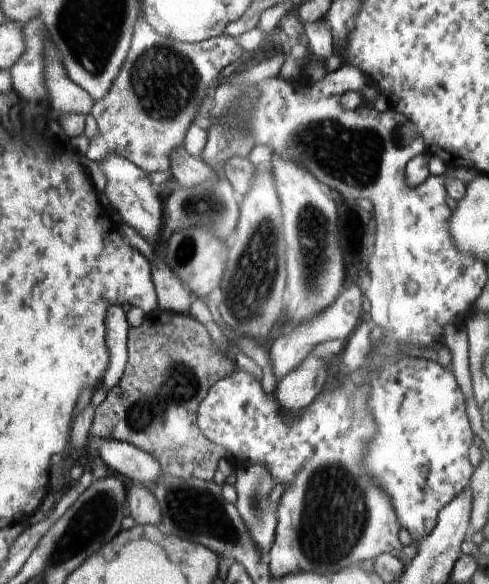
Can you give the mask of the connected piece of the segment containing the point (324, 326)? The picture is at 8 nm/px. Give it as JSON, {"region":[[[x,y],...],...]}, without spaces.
{"region":[[[351,284],[351,286],[347,286],[347,290],[343,290],[343,292],[339,294],[338,300],[335,301],[335,304],[331,306],[331,308],[323,310],[323,314],[319,314],[319,316],[313,318],[311,322],[301,324],[301,326],[297,326],[295,330],[285,328],[283,335],[273,342],[269,351],[271,362],[273,362],[273,376],[277,378],[277,382],[283,380],[285,374],[291,374],[291,370],[299,368],[301,361],[307,358],[307,355],[315,348],[315,345],[321,344],[321,342],[325,342],[326,340],[347,339],[356,329],[357,320],[365,317],[361,307],[364,297],[361,288],[359,288],[357,284]]]}

